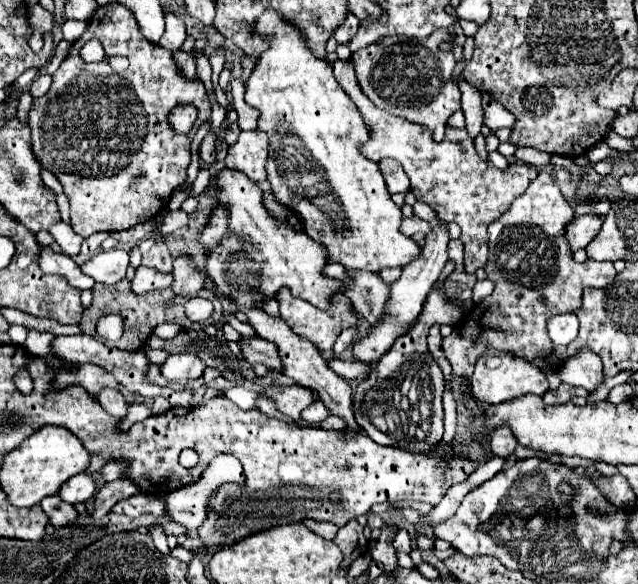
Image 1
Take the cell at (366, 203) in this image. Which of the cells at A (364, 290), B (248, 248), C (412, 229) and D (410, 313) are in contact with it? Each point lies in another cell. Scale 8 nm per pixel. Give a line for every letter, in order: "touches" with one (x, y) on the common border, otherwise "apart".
A: touches (364, 270)
B: touches (316, 242)
C: touches (403, 232)
D: touches (413, 258)

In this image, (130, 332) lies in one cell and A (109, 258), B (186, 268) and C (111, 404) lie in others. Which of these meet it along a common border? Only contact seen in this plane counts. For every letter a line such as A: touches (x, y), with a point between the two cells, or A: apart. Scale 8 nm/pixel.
A: touches (111, 285)
B: touches (176, 295)
C: apart

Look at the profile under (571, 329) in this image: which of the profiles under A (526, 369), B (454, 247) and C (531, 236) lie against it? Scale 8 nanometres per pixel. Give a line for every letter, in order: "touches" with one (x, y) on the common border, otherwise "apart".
A: apart
B: apart
C: touches (547, 330)

